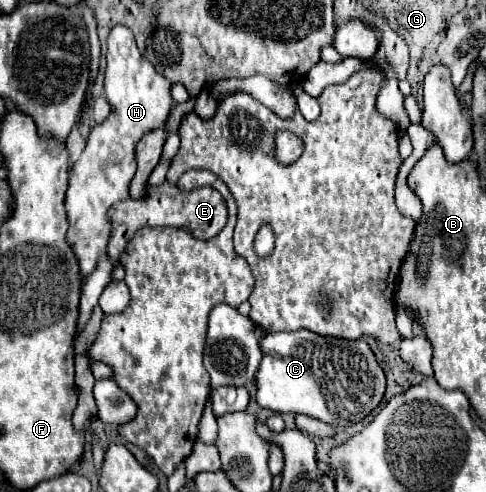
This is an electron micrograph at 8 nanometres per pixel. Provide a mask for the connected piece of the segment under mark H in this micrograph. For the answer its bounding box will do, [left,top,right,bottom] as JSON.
[65,25,173,281]

